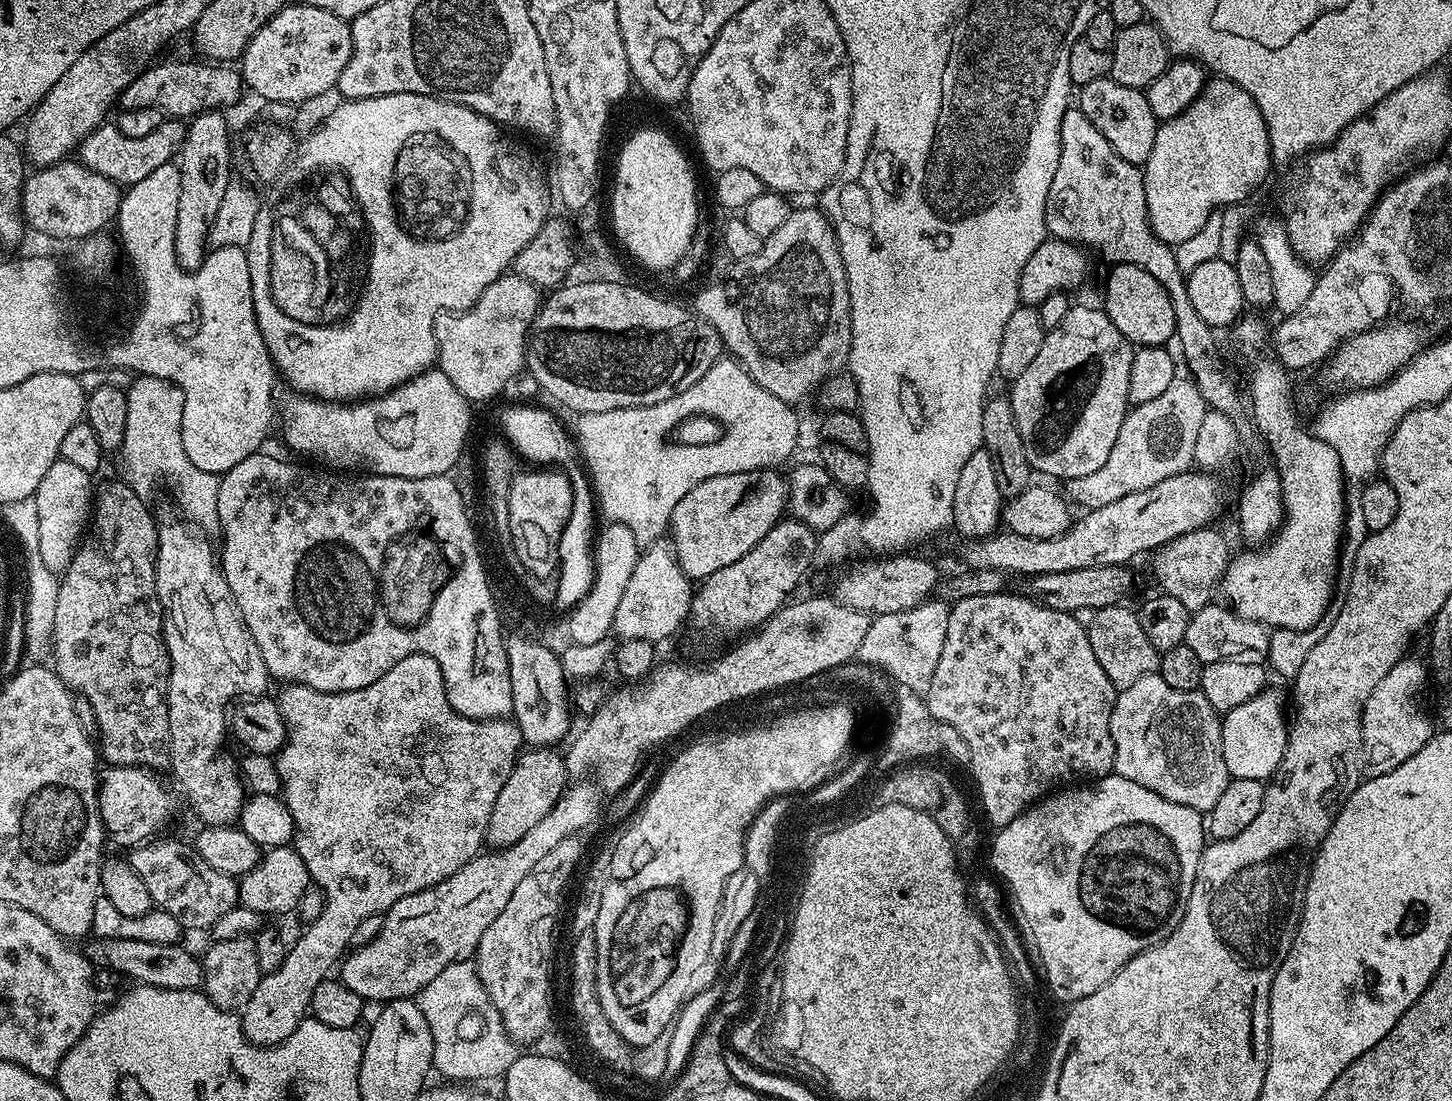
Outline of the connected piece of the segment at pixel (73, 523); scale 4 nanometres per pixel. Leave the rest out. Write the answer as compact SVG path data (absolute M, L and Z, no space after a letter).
M57 459L42 481L36 487L33 500L38 514L38 534L40 534L40 555L48 570L54 575L63 575L73 560L73 554L81 543L94 506L94 483L91 473Z

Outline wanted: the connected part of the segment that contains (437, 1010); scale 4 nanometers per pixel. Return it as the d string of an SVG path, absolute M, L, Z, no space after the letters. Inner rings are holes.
M472 960L454 962L438 974L415 997L426 1014L430 1034L434 1034L435 1071L456 1080L480 1080L483 1076L503 1077L516 1061L517 1041L509 1036L490 994L482 986Z

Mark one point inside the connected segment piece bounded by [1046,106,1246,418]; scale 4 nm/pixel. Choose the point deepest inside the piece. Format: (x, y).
(1097, 200)

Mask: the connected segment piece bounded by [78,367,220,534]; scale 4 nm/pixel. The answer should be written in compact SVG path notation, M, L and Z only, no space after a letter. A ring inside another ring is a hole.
M91 368L80 372L78 375L79 385L85 395L93 393L104 385L112 385L115 388L123 388L128 394L128 405L126 406L126 434L122 434L122 446L118 449L120 456L120 468L124 483L129 484L140 496L151 497L150 494L165 480L172 487L172 496L176 499L176 504L181 508L183 519L199 526L205 533L216 534L220 531L220 519L218 518L218 486L220 476L215 472L198 470L190 458L186 458L186 450L182 450L182 406L184 405L184 395L182 390L178 390L176 384L171 384L169 380L163 380L157 376L137 375L132 385L128 385L131 375L127 369L121 368Z

